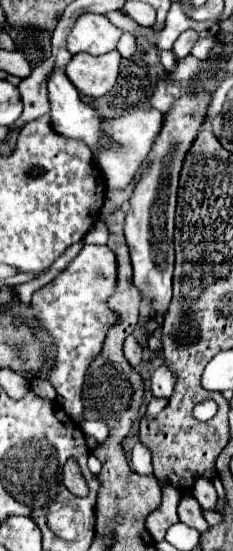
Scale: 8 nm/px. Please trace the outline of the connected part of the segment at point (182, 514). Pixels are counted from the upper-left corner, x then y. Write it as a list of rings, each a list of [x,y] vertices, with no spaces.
[[[183,497],[177,511],[179,511],[179,521],[183,521],[185,525],[197,529],[201,535],[207,533],[209,523],[205,521],[203,511],[201,511],[201,507],[199,507],[199,503],[197,503],[195,497]]]

